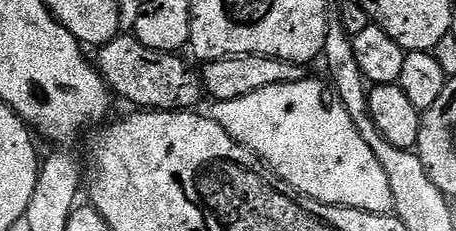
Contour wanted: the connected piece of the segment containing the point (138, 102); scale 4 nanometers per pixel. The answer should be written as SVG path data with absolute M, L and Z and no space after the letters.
M121 34L113 42L98 49L97 67L107 87L136 109L152 112L177 112L191 110L199 99L204 99L205 89L198 71L195 72L182 59L182 55L161 50L149 50L134 35Z

